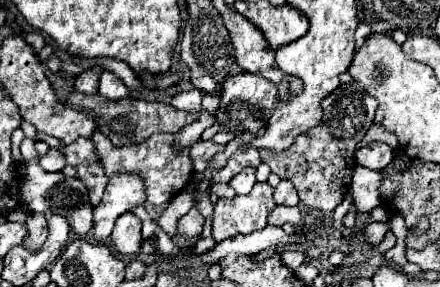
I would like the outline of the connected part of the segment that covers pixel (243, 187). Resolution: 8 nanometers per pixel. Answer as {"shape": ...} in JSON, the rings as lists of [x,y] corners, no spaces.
{"shape":[[[246,168],[240,174],[236,174],[228,184],[236,190],[236,194],[248,194],[252,186],[256,184],[256,168]]]}

